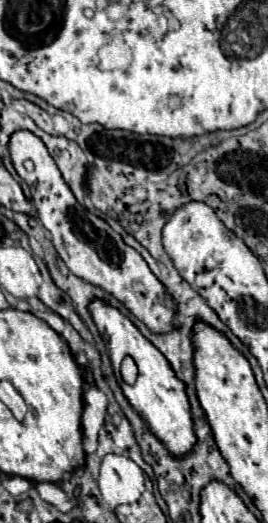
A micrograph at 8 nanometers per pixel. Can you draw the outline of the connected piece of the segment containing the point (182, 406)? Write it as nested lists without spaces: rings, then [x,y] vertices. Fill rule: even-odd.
[[[92,300],[92,304],[88,304],[88,310],[92,314],[92,320],[94,320],[104,344],[108,346],[112,368],[116,372],[116,378],[122,386],[124,396],[130,400],[134,410],[138,410],[142,414],[142,418],[150,426],[150,430],[166,444],[166,448],[172,454],[180,456],[180,454],[188,452],[196,442],[196,436],[192,432],[190,404],[188,404],[188,398],[184,392],[184,384],[174,376],[168,360],[164,360],[164,356],[158,348],[152,348],[152,342],[140,334],[140,330],[132,324],[130,318],[126,318],[120,310],[116,310],[108,302]],[[126,356],[130,356],[138,366],[138,378],[136,378],[134,386],[124,384],[122,376],[120,376],[120,364]]]

